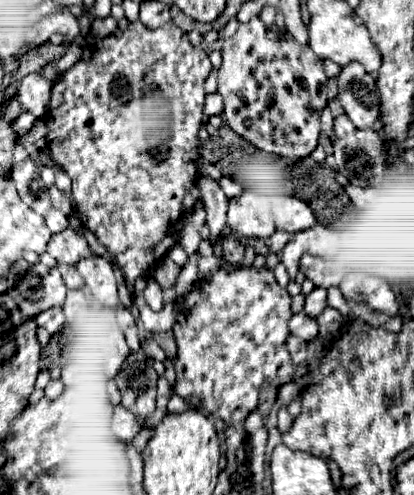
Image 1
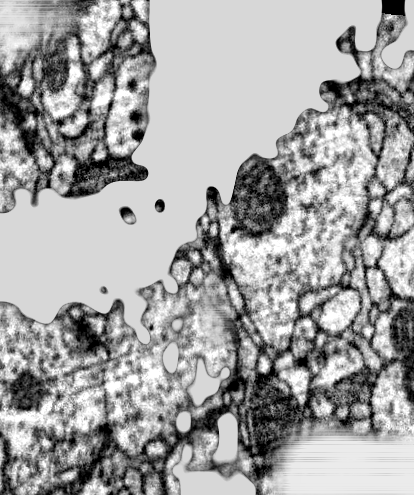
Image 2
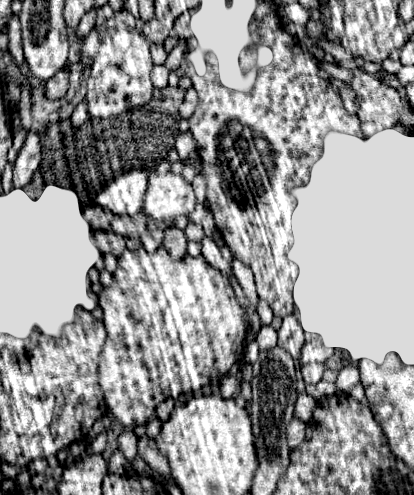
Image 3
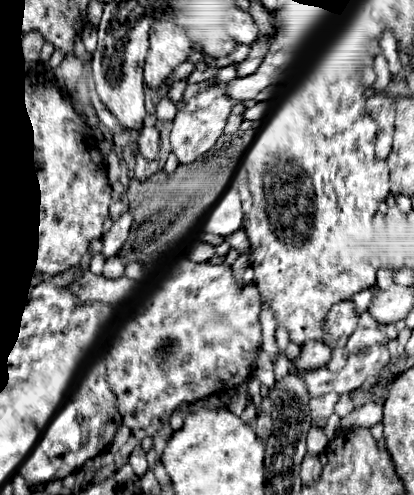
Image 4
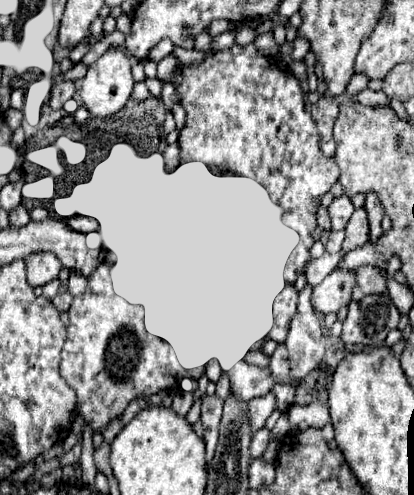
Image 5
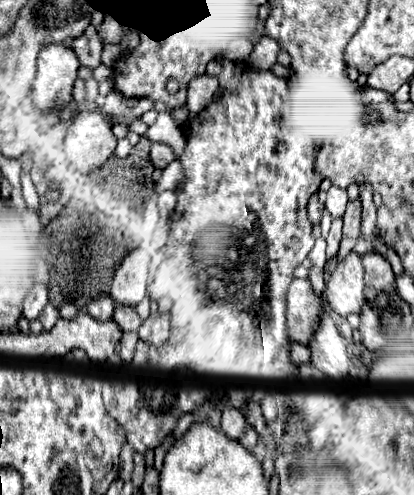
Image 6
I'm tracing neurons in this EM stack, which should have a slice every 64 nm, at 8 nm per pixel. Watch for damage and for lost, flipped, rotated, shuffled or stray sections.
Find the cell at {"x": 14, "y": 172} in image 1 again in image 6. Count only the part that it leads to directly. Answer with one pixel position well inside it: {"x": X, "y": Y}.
{"x": 337, "y": 201}

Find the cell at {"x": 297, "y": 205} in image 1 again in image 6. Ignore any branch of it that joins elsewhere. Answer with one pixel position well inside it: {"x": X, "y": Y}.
{"x": 129, "y": 282}

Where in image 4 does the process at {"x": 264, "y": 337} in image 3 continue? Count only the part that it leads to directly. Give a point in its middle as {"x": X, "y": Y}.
{"x": 281, "y": 367}

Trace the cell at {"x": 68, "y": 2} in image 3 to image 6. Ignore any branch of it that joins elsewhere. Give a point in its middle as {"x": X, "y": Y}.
{"x": 58, "y": 63}

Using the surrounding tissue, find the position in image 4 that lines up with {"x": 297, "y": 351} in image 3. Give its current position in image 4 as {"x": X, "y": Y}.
{"x": 316, "y": 376}

